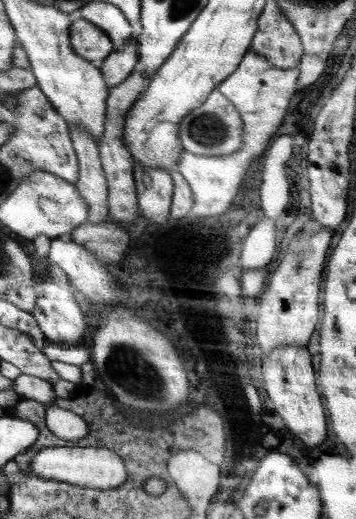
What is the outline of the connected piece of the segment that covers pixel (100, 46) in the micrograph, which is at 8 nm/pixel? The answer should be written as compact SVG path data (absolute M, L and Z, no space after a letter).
M73 19L70 26L71 49L77 56L91 61L98 69L113 51L112 45L105 40L104 30L96 24L86 19Z

